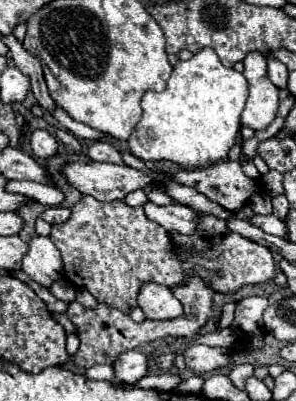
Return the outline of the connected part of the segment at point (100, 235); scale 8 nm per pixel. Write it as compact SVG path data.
M84 195L74 207L72 215L66 223L62 225L52 225L50 231L50 241L60 249L62 253L62 265L64 265L64 277L74 285L74 287L84 287L88 289L100 303L106 303L108 307L116 307L122 313L130 313L134 307L138 307L136 297L140 293L140 287L148 281L166 285L166 287L178 287L184 285L186 277L198 275L212 291L216 293L234 293L244 285L256 285L256 283L266 283L274 279L274 259L268 247L258 245L250 239L240 237L238 233L228 233L222 243L214 245L212 249L204 249L202 253L198 251L184 251L172 243L170 233L150 221L144 215L142 207L130 207L124 201L112 201L112 203L102 203L90 195Z

